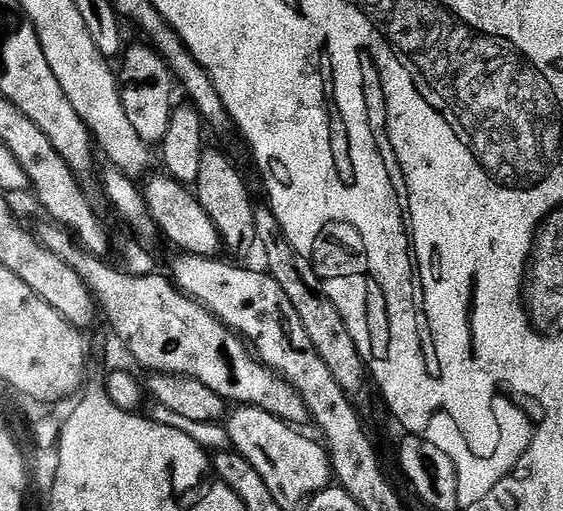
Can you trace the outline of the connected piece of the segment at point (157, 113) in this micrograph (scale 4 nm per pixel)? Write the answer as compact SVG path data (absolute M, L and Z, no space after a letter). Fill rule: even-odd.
M136 44L130 45L123 51L120 62L122 66L118 68L119 92L121 94L121 106L124 108L124 114L127 115L128 122L132 125L132 130L142 141L151 146L159 145L164 134L167 133L168 122L172 111L172 84L174 85L174 77L162 57L158 55L156 50L149 45Z

